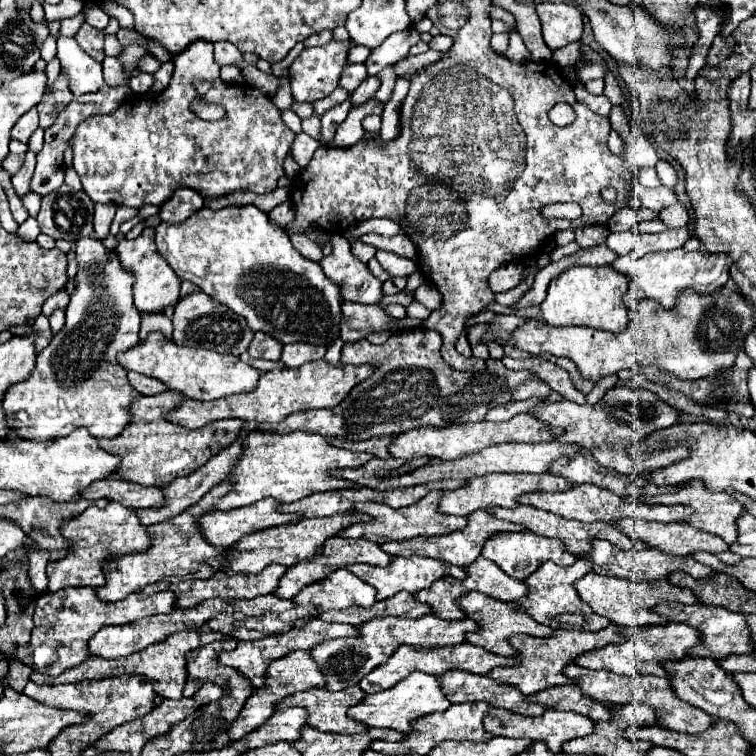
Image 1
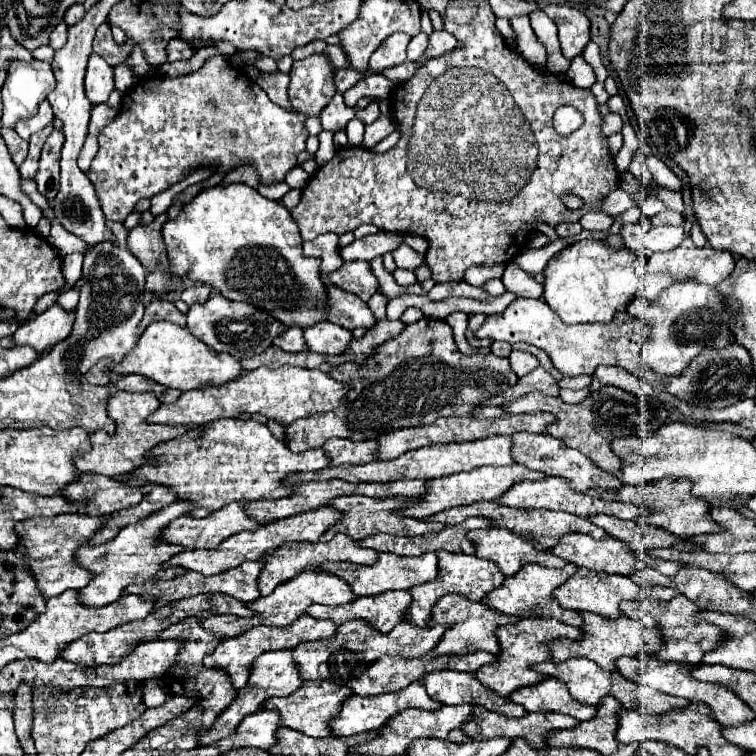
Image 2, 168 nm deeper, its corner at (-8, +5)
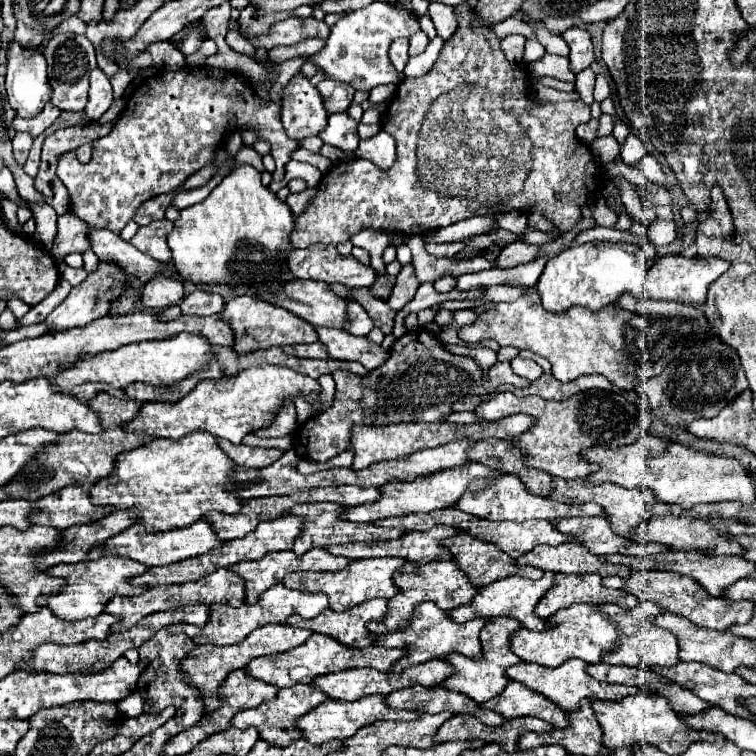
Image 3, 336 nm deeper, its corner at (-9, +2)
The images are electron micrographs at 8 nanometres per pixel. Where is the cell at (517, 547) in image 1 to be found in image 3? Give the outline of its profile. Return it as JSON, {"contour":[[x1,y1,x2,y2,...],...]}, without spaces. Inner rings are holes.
{"contour":[[467,533,453,535,443,541,443,545,453,553,453,561,463,573,467,573,469,583,473,587,489,585,497,579,505,579,509,575,541,579,543,571,535,567,517,567,507,553,497,549,491,543,483,543,479,539,469,537]]}

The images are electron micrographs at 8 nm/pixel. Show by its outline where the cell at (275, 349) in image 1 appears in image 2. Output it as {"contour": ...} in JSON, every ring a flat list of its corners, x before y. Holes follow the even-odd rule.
{"contour":[[286,328,274,342,272,346,282,348,286,352,304,352,306,350,306,342,302,338,302,330,300,328]]}

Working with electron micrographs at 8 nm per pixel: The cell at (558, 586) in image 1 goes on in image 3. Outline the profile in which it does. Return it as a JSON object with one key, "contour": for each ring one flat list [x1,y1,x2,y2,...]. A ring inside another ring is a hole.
{"contour":[[545,571,541,579,537,581,531,581,531,579,525,579,525,577,517,577,517,575,511,575,511,577,505,577,501,581,495,581,491,585,485,585,479,589,479,593,473,597,473,601,469,605,463,605,463,607,457,607,453,611,449,611,449,617,453,617,453,621,457,623,463,623,467,619,473,619,473,617,497,617,497,615,503,615,503,617,513,617,515,621,521,621,521,625,525,629,531,629,531,631,541,631,545,621,535,617,533,615,533,607,539,603,539,599,551,589,553,585,553,573,551,571]]}

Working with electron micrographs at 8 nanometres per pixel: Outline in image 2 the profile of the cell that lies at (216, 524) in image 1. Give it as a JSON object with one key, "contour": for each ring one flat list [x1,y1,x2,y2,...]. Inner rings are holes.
{"contour":[[232,502,224,506,224,510,212,512,206,518,180,516,170,522,164,530,164,542,180,544,188,550,198,548,216,548,224,538,240,532,240,530,256,530,262,522,256,522,246,514,244,502]]}

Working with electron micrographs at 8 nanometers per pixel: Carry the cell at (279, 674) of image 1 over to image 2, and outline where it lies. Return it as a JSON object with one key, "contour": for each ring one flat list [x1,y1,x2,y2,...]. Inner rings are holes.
{"contour":[[278,650,278,652,266,652,262,654,260,658,254,660,254,668,252,668,252,674,250,674,250,680,244,688,240,688,236,700,228,706,228,710,224,710,220,714,220,718,214,722,212,730,208,730,208,734,202,734,200,736,200,744,214,744,222,738,228,738,236,732,236,728,240,726,240,722,248,716,248,714,254,714,254,712,260,712,264,702,272,696,290,696,294,690,298,690,302,686,302,678,298,674,298,668,296,668,296,662,292,658,292,650]]}

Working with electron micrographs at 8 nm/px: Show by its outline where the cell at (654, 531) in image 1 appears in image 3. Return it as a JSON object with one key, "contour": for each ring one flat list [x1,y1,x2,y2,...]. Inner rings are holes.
{"contour":[[571,517,555,521,555,529,559,533,577,537,577,543,585,545,593,555,609,555,623,553,625,537,619,537,611,531,609,521,605,517]]}

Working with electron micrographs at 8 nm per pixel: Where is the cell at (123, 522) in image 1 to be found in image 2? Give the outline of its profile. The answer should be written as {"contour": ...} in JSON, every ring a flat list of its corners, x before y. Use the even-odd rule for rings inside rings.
{"contour":[[60,514,56,518,28,518,16,524,16,532,20,536,20,544,28,550,28,566,44,594,44,598,52,598,62,594,68,588,84,588,94,574,82,568,76,562,76,550,86,546,92,536,106,524,106,516,90,516,90,514]]}

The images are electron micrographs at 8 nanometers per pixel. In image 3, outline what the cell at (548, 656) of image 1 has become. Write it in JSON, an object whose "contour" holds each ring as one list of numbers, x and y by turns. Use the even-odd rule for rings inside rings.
{"contour":[[509,617,489,619,485,623,485,629,481,629,481,653,483,653,481,659,469,659,469,657,457,655,457,653,449,653,449,657,441,657,443,661,449,661,449,665,453,665,453,669,457,669,457,673,453,673,453,677,447,677,445,681,441,681,441,685,447,685,447,689,453,689,457,693,465,693,467,697,471,697,477,703,497,697,509,683,509,679,505,677,505,669,519,663,519,657,509,649,509,635,515,633,517,629,521,629,521,623,517,623,515,619,509,619]]}

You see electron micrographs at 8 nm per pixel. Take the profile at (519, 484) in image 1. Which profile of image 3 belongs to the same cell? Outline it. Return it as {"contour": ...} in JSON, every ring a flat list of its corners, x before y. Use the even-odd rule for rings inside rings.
{"contour":[[473,463,473,465,465,465,465,469,447,469,447,473,433,473,433,477,417,477,417,481,389,481,387,485,379,487,381,497,377,499,377,503,373,501,373,503,349,507,343,517,349,517,349,521,357,521,357,523,371,523,385,517,399,517,399,515,419,513,419,511,435,511,441,507,451,507,461,499,469,481,481,477,495,477,495,475,501,473,481,463]]}

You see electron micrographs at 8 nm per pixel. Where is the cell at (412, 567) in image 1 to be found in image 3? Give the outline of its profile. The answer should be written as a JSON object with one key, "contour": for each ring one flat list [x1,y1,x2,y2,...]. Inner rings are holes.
{"contour":[[381,557,381,559,361,559,351,561,349,569,341,569,335,573,317,573,317,571,297,571,289,573,285,581,281,581,287,589,297,589,303,593,325,593,329,597,329,609,333,611,345,611,349,607,361,605,373,597,385,597,391,599,399,593,399,589,393,583,393,573,399,565,405,561,399,557]]}

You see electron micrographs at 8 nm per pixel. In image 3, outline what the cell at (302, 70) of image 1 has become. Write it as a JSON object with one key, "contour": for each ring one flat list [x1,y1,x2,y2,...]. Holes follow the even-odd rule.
{"contour":[[295,75,285,85,281,101,281,123,285,133,295,141,319,135,325,129,327,113,323,109,323,99,307,77]]}

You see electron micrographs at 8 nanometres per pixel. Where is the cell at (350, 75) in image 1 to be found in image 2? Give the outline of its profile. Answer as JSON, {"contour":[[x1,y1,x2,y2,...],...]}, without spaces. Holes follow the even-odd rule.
{"contour":[[342,68,336,70,334,80,336,80,336,88,338,92,346,92,348,88,352,88,356,82,360,82,366,74,360,74,360,70,352,70,352,68]]}

